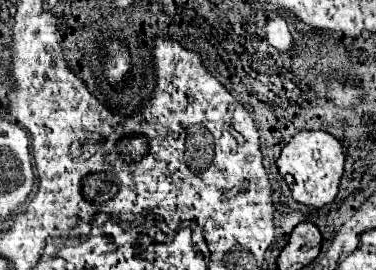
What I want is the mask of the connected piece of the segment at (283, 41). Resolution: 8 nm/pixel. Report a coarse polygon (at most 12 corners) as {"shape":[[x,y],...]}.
{"shape":[[275,16],[265,24],[269,44],[289,50],[291,32],[283,16]]}

